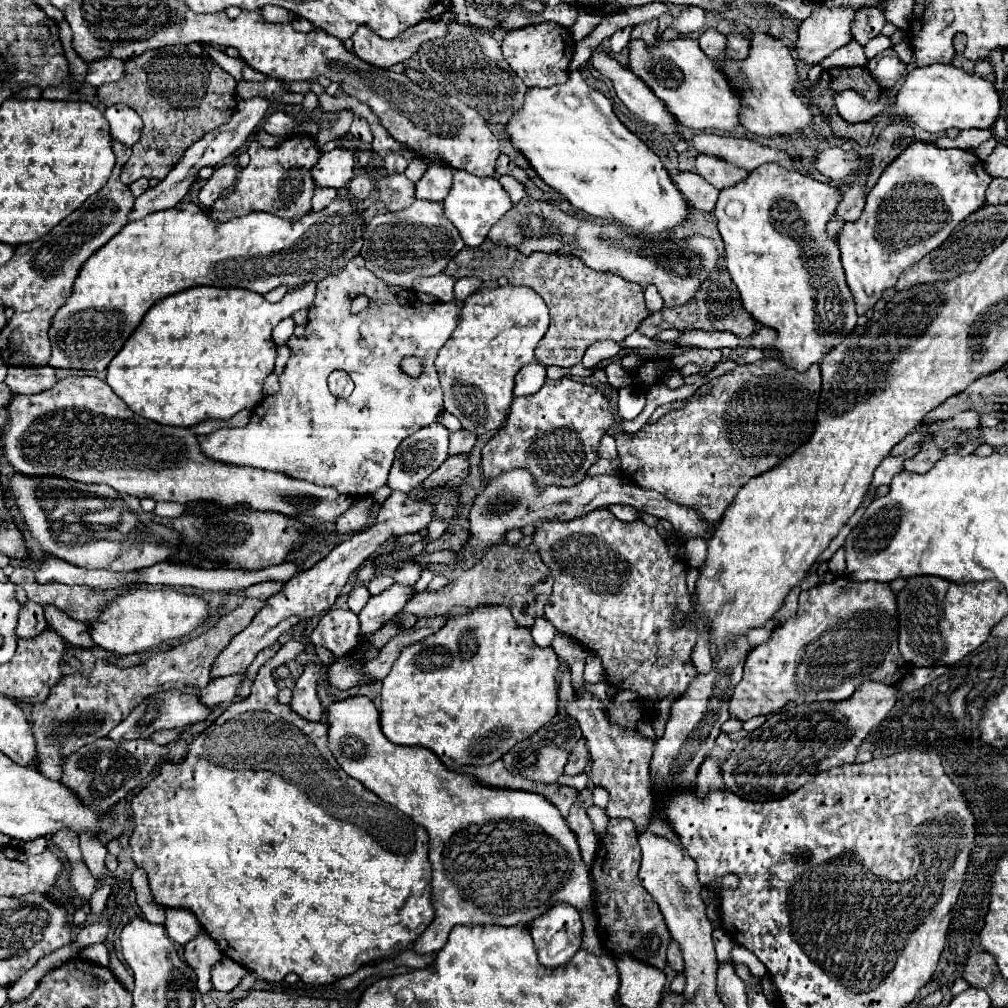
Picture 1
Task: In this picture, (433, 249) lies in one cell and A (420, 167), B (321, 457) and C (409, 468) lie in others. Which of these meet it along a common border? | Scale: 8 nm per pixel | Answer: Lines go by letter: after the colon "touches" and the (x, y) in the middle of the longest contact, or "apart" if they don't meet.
A: apart
B: touches (381, 279)
C: apart

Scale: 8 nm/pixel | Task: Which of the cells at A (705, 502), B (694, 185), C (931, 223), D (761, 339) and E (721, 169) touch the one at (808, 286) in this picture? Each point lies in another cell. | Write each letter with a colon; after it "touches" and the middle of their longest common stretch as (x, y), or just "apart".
A: touches (795, 367)
B: touches (716, 200)
C: touches (845, 280)
D: touches (777, 335)
E: touches (735, 183)

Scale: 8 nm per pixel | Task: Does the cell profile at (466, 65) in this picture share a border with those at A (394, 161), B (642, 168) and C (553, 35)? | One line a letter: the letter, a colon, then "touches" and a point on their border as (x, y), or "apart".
A: apart
B: touches (517, 111)
C: touches (512, 68)

